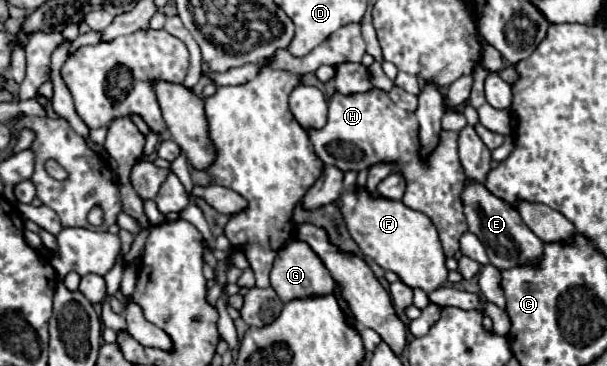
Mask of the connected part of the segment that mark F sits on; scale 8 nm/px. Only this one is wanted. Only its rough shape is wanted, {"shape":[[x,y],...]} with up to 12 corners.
{"shape":[[350,188],[338,198],[360,252],[410,288],[446,282],[428,216]]}

